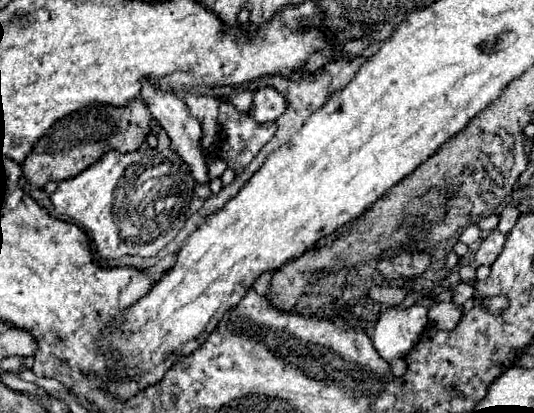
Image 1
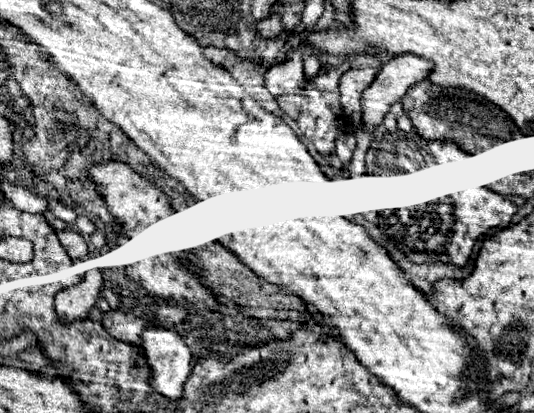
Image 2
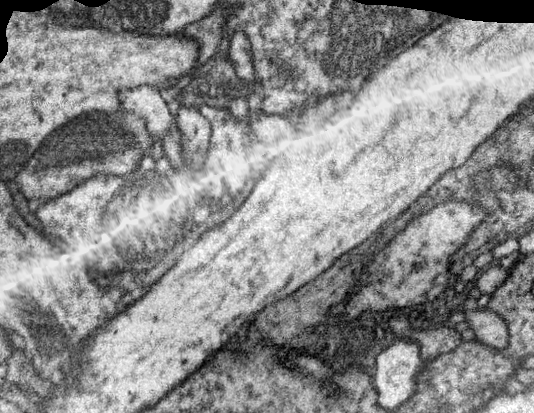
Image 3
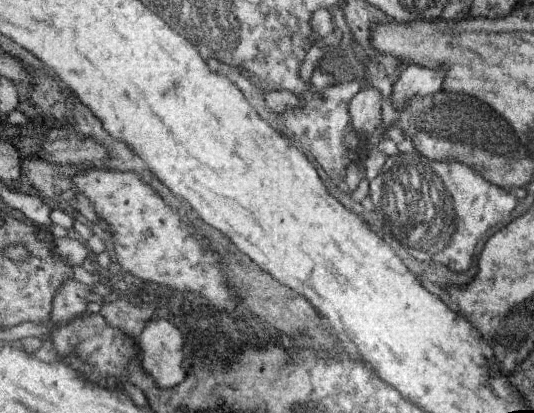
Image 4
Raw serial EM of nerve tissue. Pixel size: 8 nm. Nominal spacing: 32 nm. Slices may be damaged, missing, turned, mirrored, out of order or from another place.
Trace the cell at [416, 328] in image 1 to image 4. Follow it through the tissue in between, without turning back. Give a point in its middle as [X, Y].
[159, 343]

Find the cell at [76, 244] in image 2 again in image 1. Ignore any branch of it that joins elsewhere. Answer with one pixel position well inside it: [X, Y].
[492, 247]

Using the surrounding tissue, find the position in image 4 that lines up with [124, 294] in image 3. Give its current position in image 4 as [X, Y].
[439, 285]

